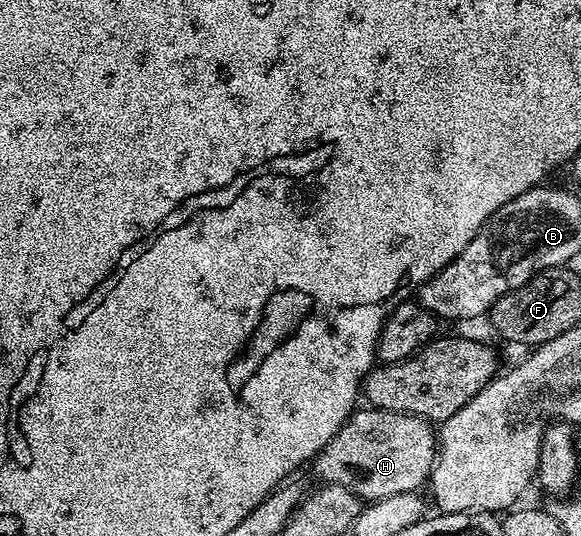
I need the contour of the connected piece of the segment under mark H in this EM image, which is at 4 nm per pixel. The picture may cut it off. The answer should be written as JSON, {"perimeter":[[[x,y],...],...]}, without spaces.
{"perimeter":[[[363,406],[348,416],[341,430],[337,430],[337,434],[333,434],[333,438],[319,451],[313,461],[313,467],[323,484],[345,486],[345,490],[358,496],[360,501],[374,502],[389,498],[393,494],[415,492],[422,484],[424,487],[428,483],[436,459],[437,432],[432,421],[423,420],[420,416],[410,416],[408,412],[390,412],[384,408]]]}

